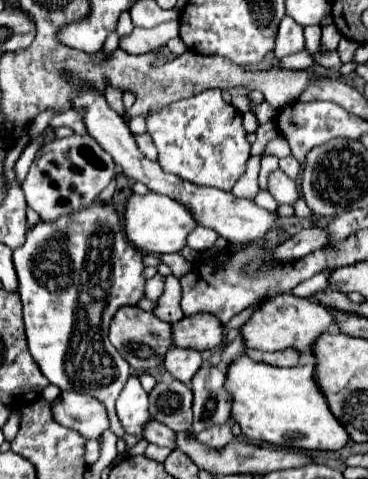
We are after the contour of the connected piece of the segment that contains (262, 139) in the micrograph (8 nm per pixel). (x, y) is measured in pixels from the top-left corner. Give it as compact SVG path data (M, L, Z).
M271 120L266 124L260 125L256 131L256 140L251 145L251 155L262 155L268 142L278 136L276 121Z

